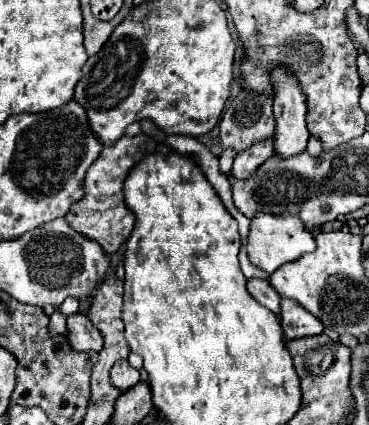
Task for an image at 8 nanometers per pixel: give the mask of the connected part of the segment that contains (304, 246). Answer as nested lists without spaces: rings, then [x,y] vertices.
[[[257,213],[257,217],[253,217],[251,233],[247,239],[247,255],[249,255],[249,261],[255,267],[263,269],[265,273],[271,275],[281,265],[289,261],[297,261],[299,257],[311,251],[315,251],[315,239],[305,229],[305,225],[301,225],[299,217],[273,217],[273,215],[263,215],[263,213]]]

